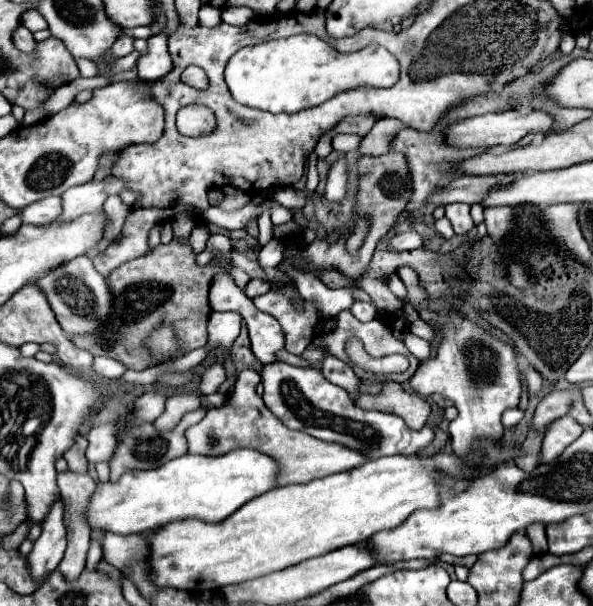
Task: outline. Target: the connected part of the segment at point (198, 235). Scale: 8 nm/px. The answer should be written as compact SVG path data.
M197 225L189 237L189 243L191 243L191 249L195 253L201 253L207 245L207 239L209 239L209 227L207 225Z

